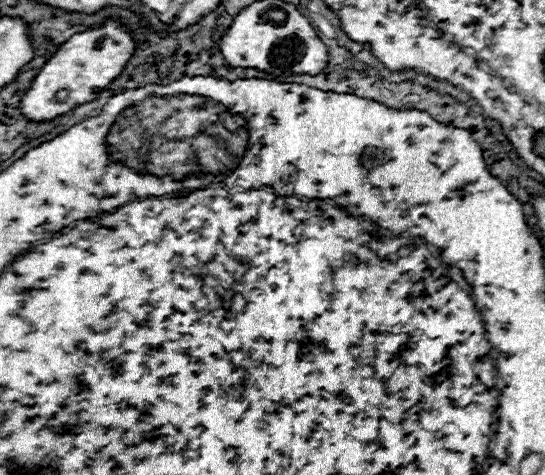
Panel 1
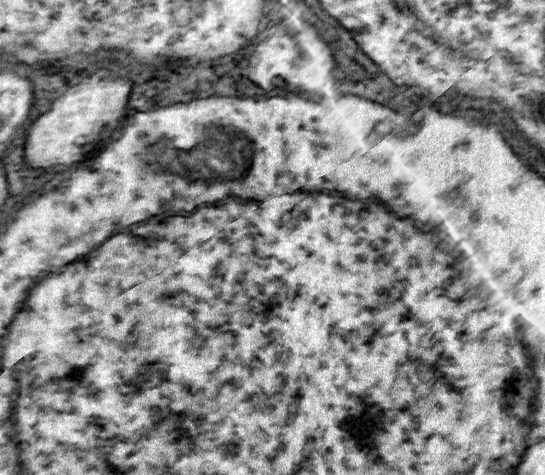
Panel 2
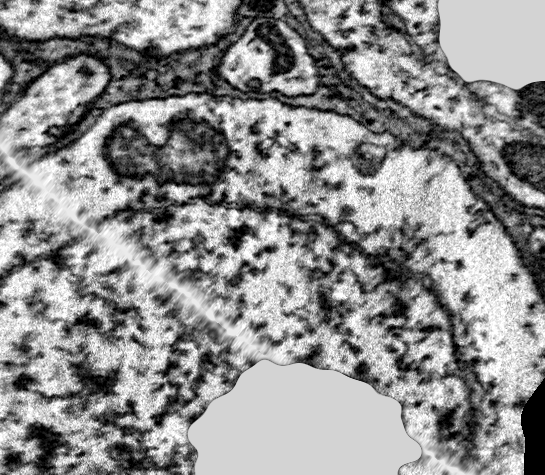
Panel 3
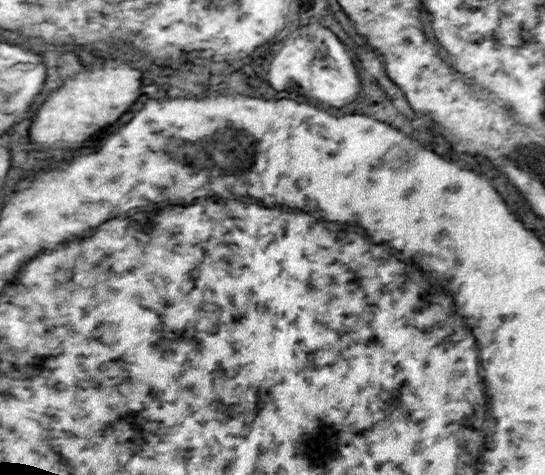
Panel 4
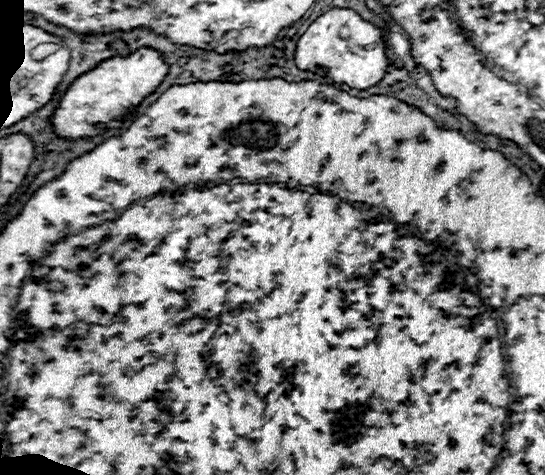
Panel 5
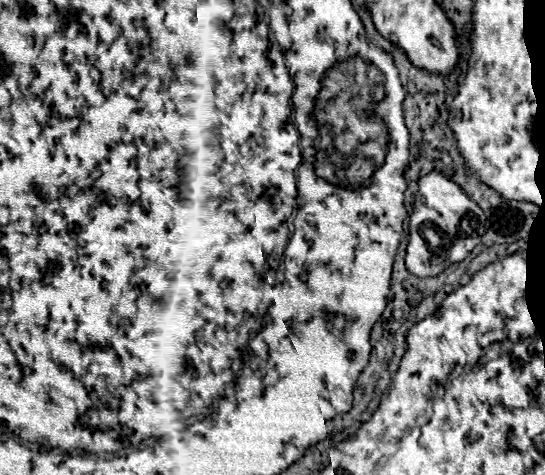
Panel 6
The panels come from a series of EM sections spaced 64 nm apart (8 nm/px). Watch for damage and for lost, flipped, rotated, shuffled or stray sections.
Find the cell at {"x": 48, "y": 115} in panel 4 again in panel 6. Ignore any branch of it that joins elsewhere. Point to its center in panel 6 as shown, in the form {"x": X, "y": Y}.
{"x": 400, "y": 8}

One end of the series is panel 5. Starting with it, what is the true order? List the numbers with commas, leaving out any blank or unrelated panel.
5, 4, 2, 3, 6, 1

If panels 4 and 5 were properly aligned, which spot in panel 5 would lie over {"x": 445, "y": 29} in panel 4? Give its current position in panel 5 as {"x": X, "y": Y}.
{"x": 470, "y": 8}

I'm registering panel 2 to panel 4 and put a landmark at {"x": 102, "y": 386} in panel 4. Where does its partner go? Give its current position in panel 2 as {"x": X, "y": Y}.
{"x": 142, "y": 389}

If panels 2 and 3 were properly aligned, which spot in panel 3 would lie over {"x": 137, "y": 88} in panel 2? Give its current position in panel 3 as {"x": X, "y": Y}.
{"x": 114, "y": 82}

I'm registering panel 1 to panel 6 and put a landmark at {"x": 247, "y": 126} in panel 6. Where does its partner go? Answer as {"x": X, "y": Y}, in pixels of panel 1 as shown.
{"x": 187, "y": 242}

